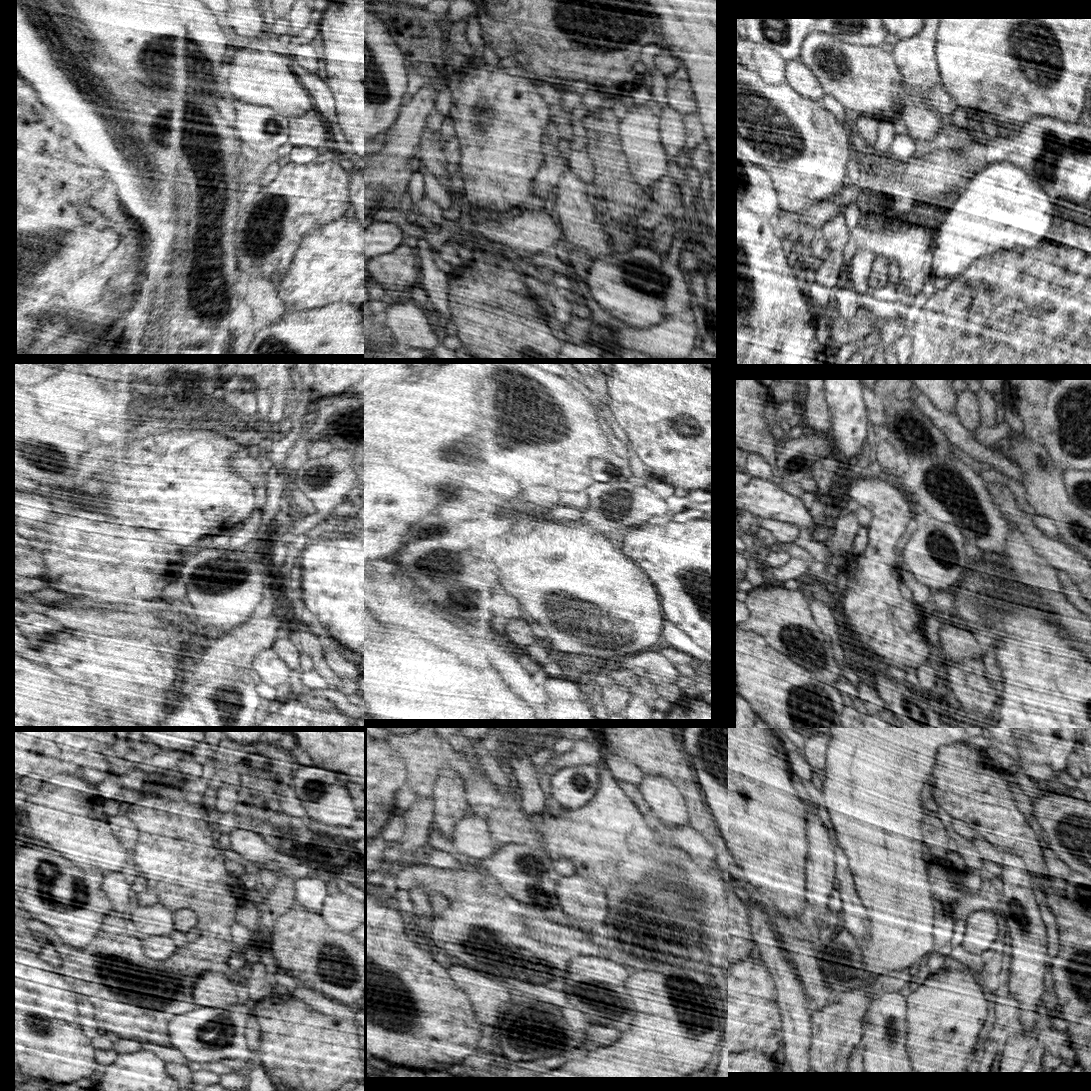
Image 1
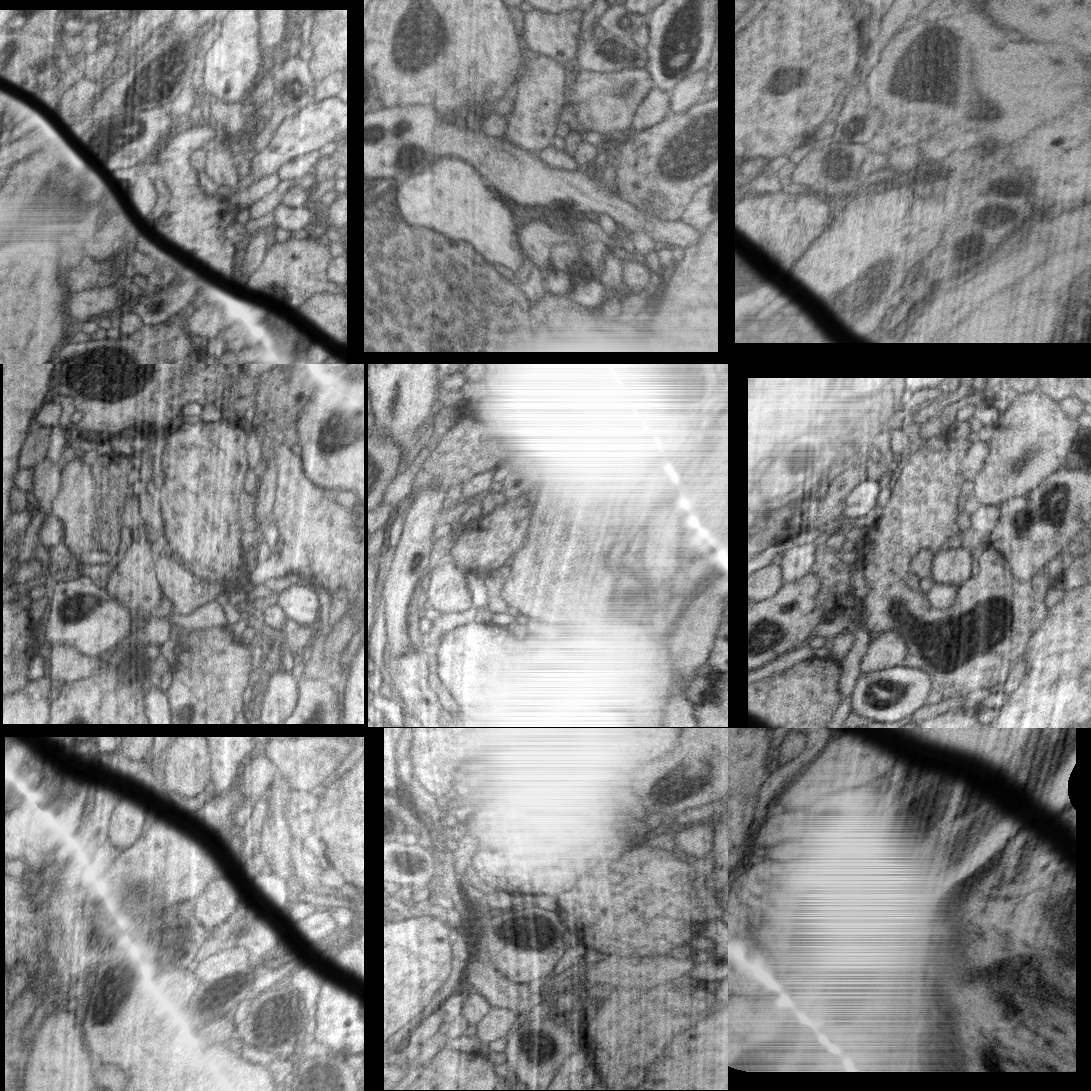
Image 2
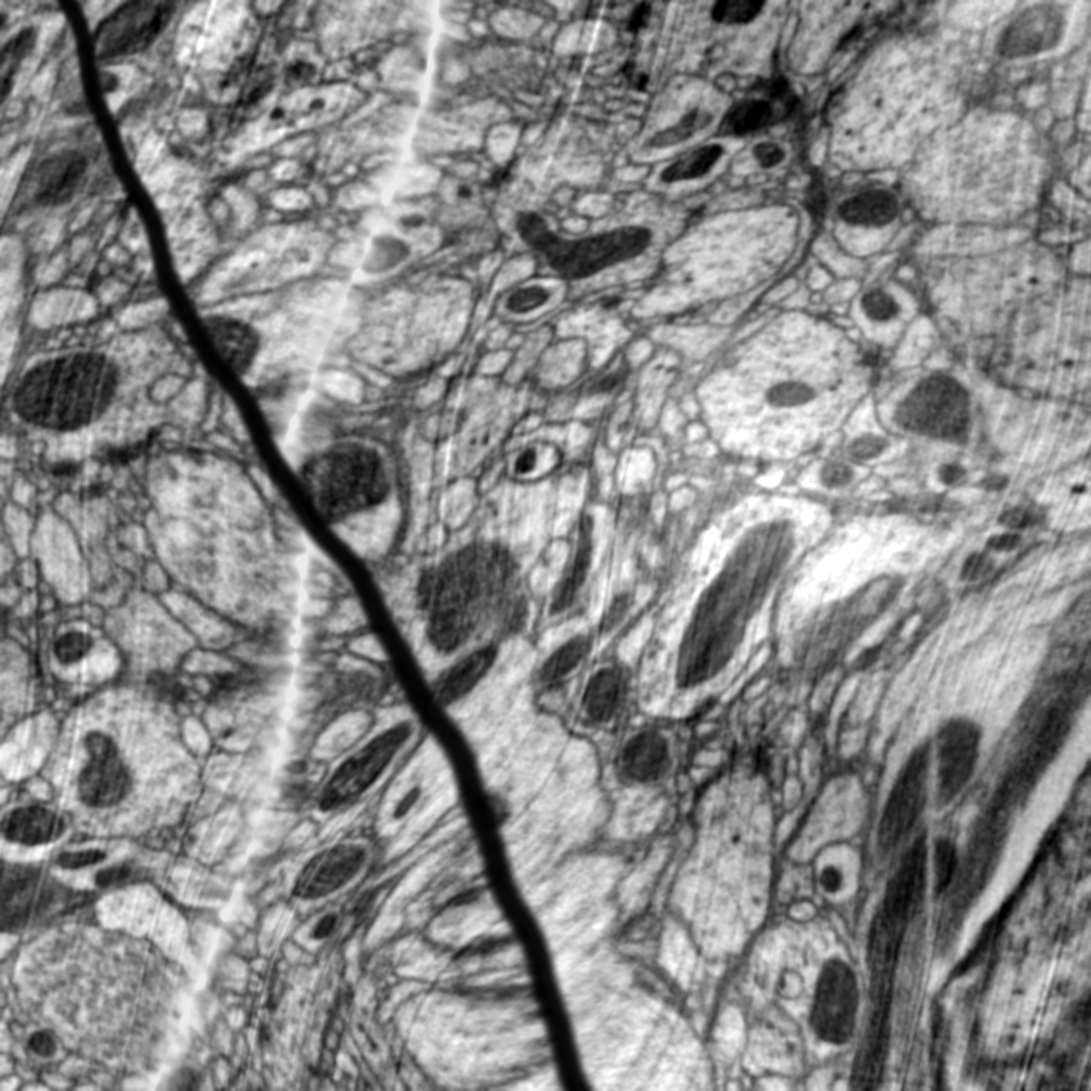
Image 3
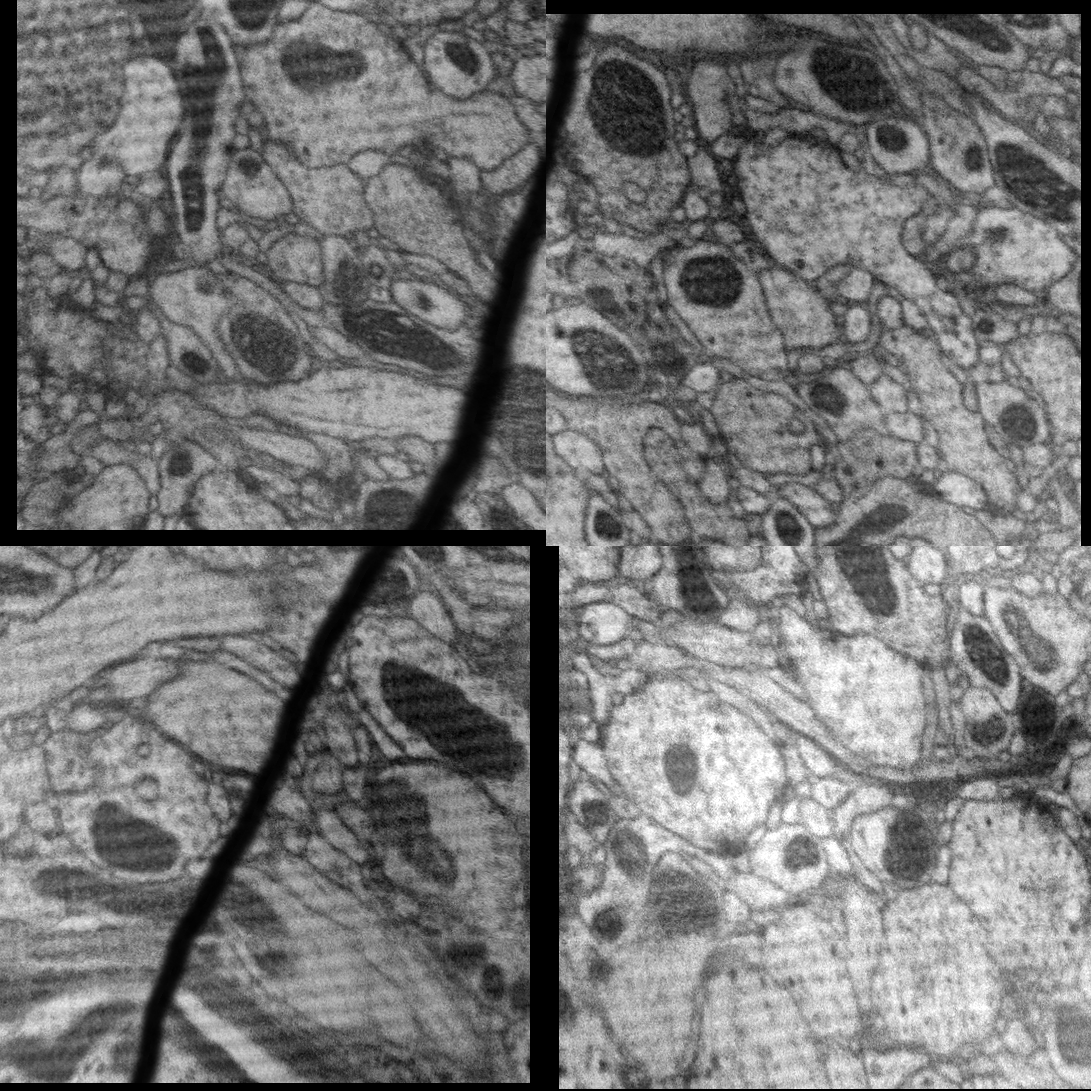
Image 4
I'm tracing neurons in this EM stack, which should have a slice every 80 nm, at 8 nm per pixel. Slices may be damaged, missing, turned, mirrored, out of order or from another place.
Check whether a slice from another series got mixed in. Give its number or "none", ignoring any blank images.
none

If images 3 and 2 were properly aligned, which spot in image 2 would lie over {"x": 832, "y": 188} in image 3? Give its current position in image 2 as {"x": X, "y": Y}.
{"x": 479, "y": 905}

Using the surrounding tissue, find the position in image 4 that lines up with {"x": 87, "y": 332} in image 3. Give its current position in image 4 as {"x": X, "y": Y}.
{"x": 687, "y": 128}

